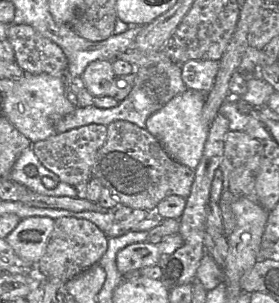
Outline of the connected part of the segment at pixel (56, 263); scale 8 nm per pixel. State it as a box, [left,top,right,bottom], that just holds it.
[34,216,107,283]

